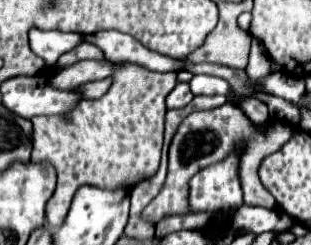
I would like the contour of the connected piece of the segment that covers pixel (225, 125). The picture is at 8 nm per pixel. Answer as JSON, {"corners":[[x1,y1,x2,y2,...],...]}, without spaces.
{"corners":[[223,104,217,110,205,110,205,112,191,112,183,126,179,126,179,132,173,136,173,142,169,146,169,172,167,180,161,188,161,192,149,202,149,206,143,210,143,218,149,222,159,222,167,214,185,214,187,212,187,194,189,194,189,180,205,166,211,166,219,160,223,160,229,152,233,152,235,146,243,146,241,154,241,166,239,176,243,184,245,204,247,206,263,206,263,208,275,208,275,198,269,194,269,190,261,184,257,168,261,160,275,150,279,150,289,138,293,136,293,128,285,122,271,122,269,126,255,126,241,108,233,104]]}

